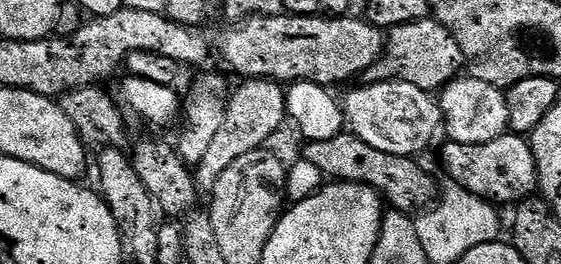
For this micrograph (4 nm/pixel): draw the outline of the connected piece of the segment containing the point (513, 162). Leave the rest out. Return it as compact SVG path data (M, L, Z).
M506 134L486 144L464 144L463 142L446 143L441 152L448 179L494 205L516 205L530 199L538 191L537 163L532 143L524 135Z

